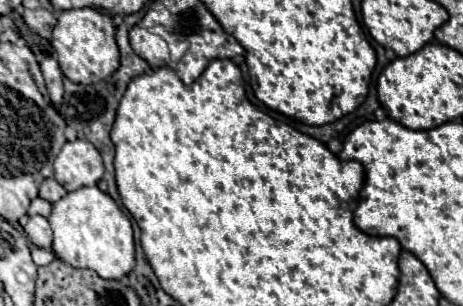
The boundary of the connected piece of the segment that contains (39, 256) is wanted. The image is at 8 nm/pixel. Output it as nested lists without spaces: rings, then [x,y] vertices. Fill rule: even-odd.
[[[32,249],[32,259],[36,265],[48,265],[54,261],[54,253],[48,249]]]

